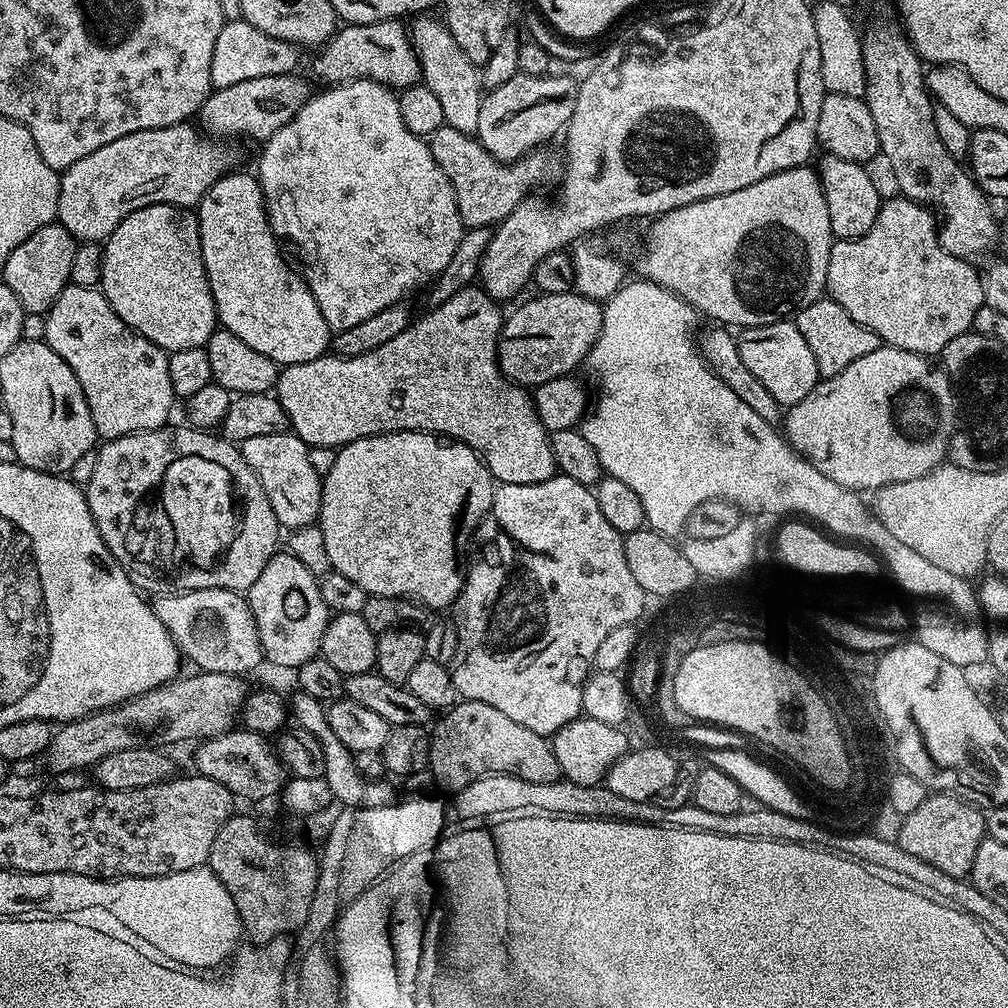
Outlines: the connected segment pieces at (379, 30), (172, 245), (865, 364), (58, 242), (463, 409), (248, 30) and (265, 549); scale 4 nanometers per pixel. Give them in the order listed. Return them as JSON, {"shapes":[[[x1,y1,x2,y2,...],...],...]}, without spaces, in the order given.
{"shapes":[[[383,20,369,24,345,23,315,53,312,72,326,84,335,86,350,80,373,80,393,90,403,90,421,83,419,58,413,48,410,32,400,20]],[[175,204,142,206,118,222,102,247,104,261,98,287,122,322,169,354,207,345,212,333,217,331,218,321,210,282,206,278,206,266,202,262,200,221,191,211]],[[881,346,858,358,858,362,850,362,846,370,821,379,802,402,787,409,782,424,788,427,788,443,826,478,853,490,875,490,894,482,922,478,922,474,944,463,944,444,952,427,952,398,942,368,932,363,929,357,891,346]],[[53,222,30,234,30,238,13,250,10,258,6,258,6,266,2,269,2,282,10,286,10,290,14,290,14,298,22,302,25,313,47,314,52,309,60,289,67,288,70,283,68,264,74,262,77,243,59,222]],[[469,286,450,294,446,302,437,308,428,308,425,316,420,316,411,321,402,334,394,334,390,342,383,346,378,346,378,350,370,350,366,354,357,356,338,356,335,354,325,354,314,358,310,362,301,364,290,364,279,369,274,395,279,400,282,410,288,416,288,423,291,431,296,433,302,442,309,446,317,448,326,446,327,448,341,449,344,445,361,440,367,436,380,436,384,432,434,432,441,436,447,436,454,440,460,440,466,446,470,446,485,466,490,470,493,481,500,484,529,484,530,482,546,482,546,478,557,475,558,469,554,462,552,453,552,442,550,434,542,426,542,422,536,414,536,406,531,395,528,396,523,387,512,383,500,373,500,363,496,361,496,343,500,341,500,325,502,323,501,305,495,300,489,299,482,288,478,286]],[[243,18,229,20,222,26,218,42,214,42,214,54,210,57,212,87,235,86,237,82,246,82,249,78,287,76,297,71,296,63,299,62,300,55,302,52,297,45,270,38,270,34,262,34,258,26,250,26,250,22]],[[165,426,145,432,132,432,128,436,120,436,116,440,99,445,98,462,94,462,94,474,90,474,90,482,86,486,90,514,102,534,102,542,106,542,110,554,118,558,122,570,126,570,130,582,134,587,139,588,141,593,171,594,190,588,229,588,243,593,250,586,254,586,258,574,262,574,262,569,266,567,266,562,270,562,270,558,276,555,278,551,276,543,279,540,281,543,282,540,280,523,278,518,274,518,274,510,270,510,270,498,266,498,266,490,262,490,262,482,258,482,254,470,250,470,250,466,242,458,239,447,231,440,223,439,211,431,191,426,172,427]]]}

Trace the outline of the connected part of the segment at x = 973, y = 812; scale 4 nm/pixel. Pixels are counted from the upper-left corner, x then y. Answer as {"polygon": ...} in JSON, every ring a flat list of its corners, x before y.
{"polygon":[[947,792,929,794,918,810,903,817,899,823,898,843,902,850,942,870,942,874,957,878,967,877,971,873,974,854,978,854,978,846,986,838,985,813,962,797]]}

